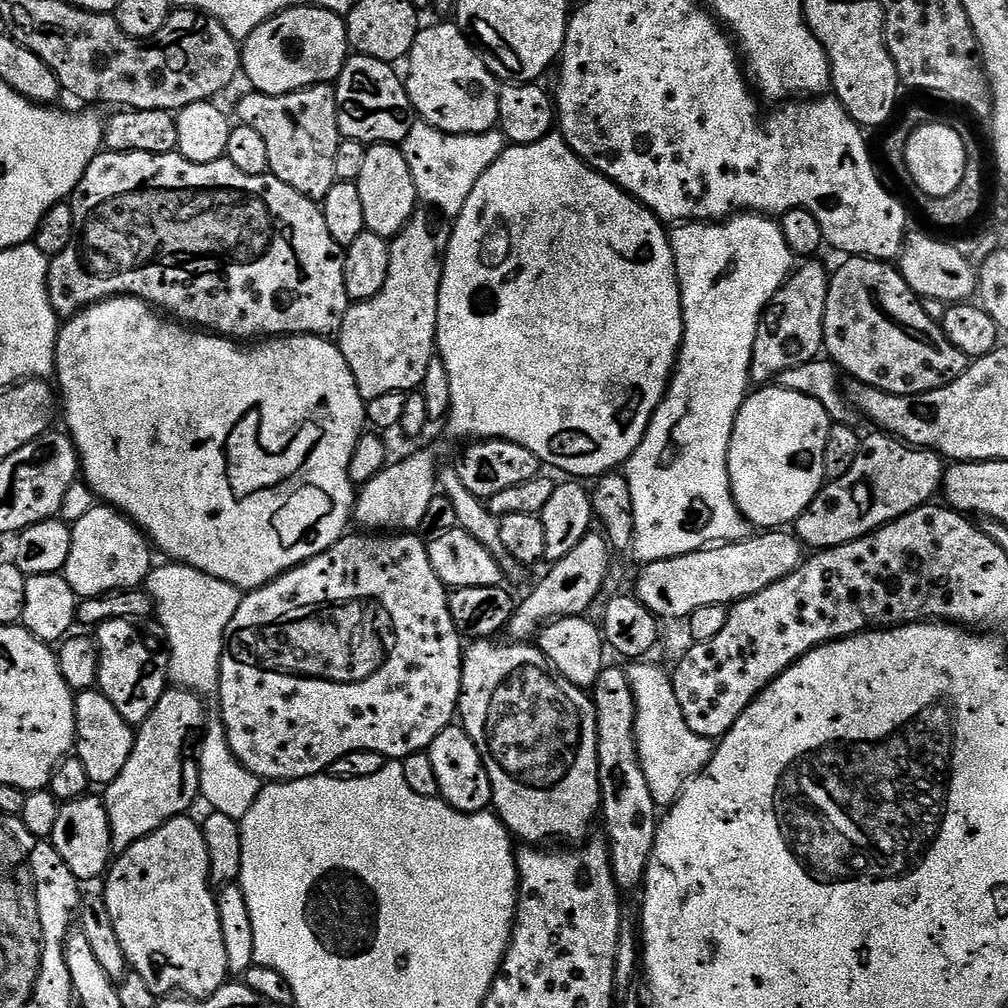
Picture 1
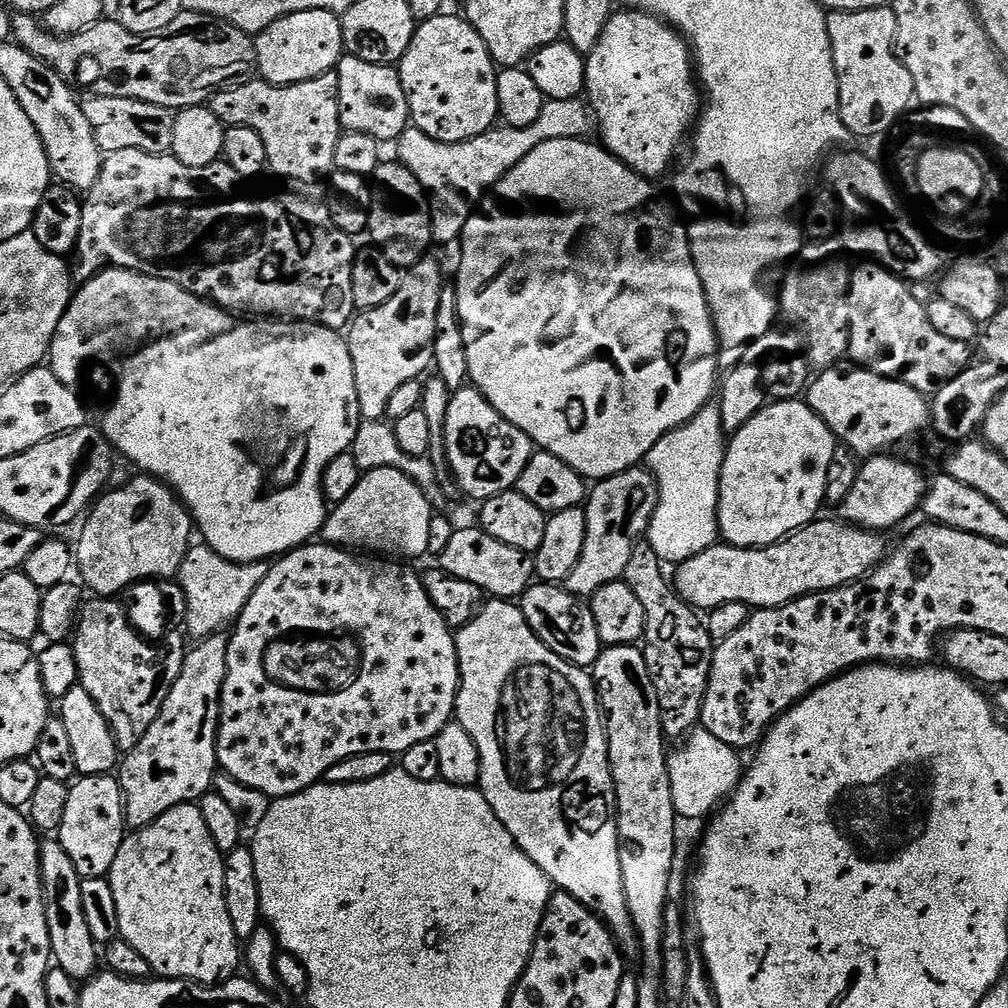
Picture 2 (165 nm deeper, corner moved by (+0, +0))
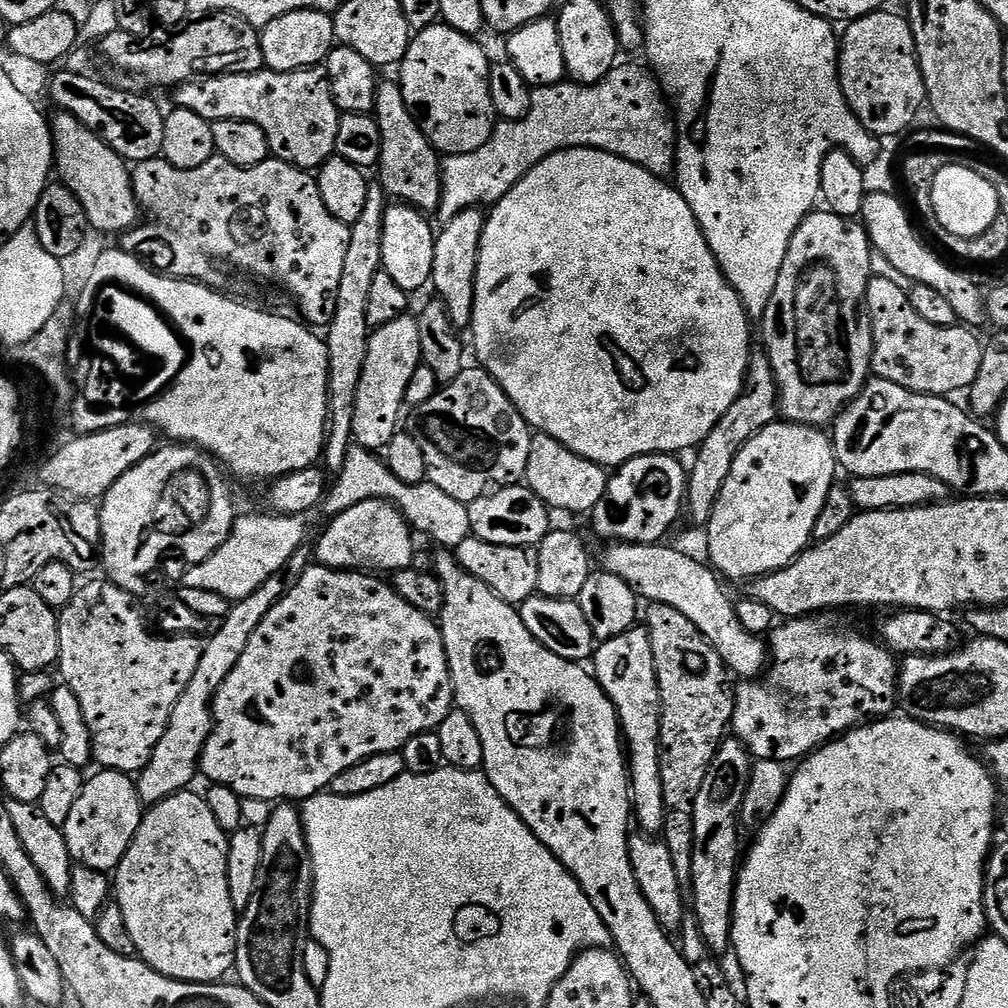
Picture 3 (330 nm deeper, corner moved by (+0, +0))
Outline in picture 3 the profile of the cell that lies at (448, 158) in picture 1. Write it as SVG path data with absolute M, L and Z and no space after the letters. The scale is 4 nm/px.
M617 63L606 79L597 84L561 82L532 88L530 110L520 120L500 120L492 131L486 146L470 150L470 154L444 156L440 166L442 178L442 198L438 209L441 221L447 222L462 210L491 206L501 200L509 190L538 162L550 158L550 154L567 148L596 148L609 152L623 160L642 166L650 174L661 178L673 175L676 167L676 121L669 97L664 95L659 80L643 63Z

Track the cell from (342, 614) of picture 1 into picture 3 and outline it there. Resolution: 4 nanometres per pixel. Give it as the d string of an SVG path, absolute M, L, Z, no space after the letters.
M316 562L309 566L309 568L292 583L291 588L288 589L288 592L278 603L270 606L270 614L266 614L266 618L262 618L262 622L258 622L258 630L254 630L254 634L250 634L250 643L246 645L246 651L242 654L242 658L238 658L238 662L234 666L234 670L230 670L226 682L222 682L222 686L216 691L215 696L212 697L212 733L207 742L204 743L204 749L200 755L199 775L201 777L205 776L208 782L212 784L221 784L230 790L234 790L242 798L262 798L263 800L271 800L273 802L303 802L309 800L312 796L321 795L325 789L332 785L334 778L338 778L338 774L342 774L342 770L350 770L350 766L354 766L374 754L400 752L406 746L406 742L410 742L410 738L414 738L414 734L422 734L423 732L435 730L442 722L442 718L446 718L446 714L453 711L453 708L454 693L452 691L452 672L448 668L448 659L446 658L444 639L440 633L439 623L437 623L433 617L422 614L422 610L410 606L410 602L406 602L406 598L402 598L402 594L395 592L395 590L392 589L391 583L379 575L369 574L364 570L326 568L323 564Z

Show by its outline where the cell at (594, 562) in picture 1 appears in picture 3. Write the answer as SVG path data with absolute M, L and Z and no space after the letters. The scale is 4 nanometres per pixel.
M657 454L655 456L639 456L620 465L608 477L606 494L602 494L602 502L594 506L590 513L592 528L601 536L604 542L627 542L629 544L659 544L664 535L672 528L672 523L682 516L686 504L686 489L689 473L679 464L672 454Z

